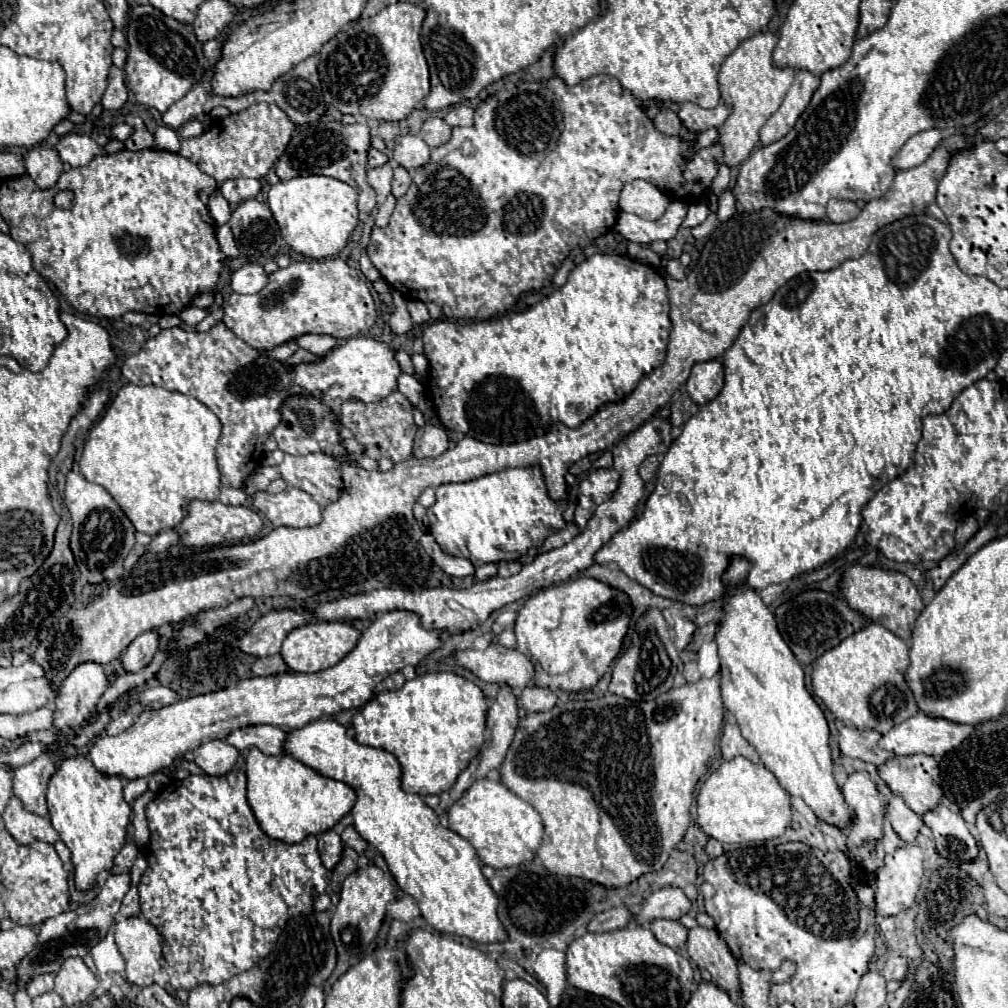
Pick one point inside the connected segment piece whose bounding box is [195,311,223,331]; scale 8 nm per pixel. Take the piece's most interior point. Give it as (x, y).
(212, 319)

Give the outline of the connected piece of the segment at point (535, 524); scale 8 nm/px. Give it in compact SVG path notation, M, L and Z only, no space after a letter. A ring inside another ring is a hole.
M517 467L517 469L503 469L497 473L489 473L485 477L465 481L465 483L445 483L435 489L435 503L427 509L429 517L429 533L435 537L439 547L455 557L469 559L475 567L485 563L499 563L499 561L515 561L531 547L541 547L543 541L565 527L563 511L567 507L565 499L551 499L545 487L545 477L541 467Z

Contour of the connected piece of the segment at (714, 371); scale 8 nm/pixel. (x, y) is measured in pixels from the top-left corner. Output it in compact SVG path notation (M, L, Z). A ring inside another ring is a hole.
M713 359L713 361L697 363L691 369L691 375L689 375L685 385L687 385L689 397L695 403L705 405L705 403L713 401L723 387L723 365L721 365L721 361Z

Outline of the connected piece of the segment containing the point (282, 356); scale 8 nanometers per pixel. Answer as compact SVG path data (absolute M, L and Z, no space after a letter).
M291 341L291 343L285 343L285 345L269 351L267 355L269 355L269 357L275 357L275 359L279 359L279 361L287 361L287 359L291 357L291 353L295 353L297 349L299 349L299 345L297 345L295 341Z

